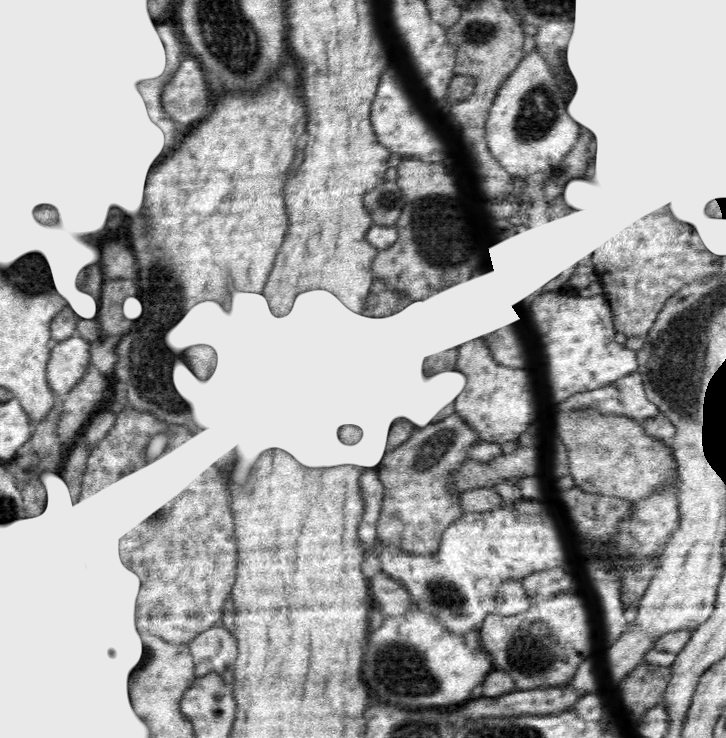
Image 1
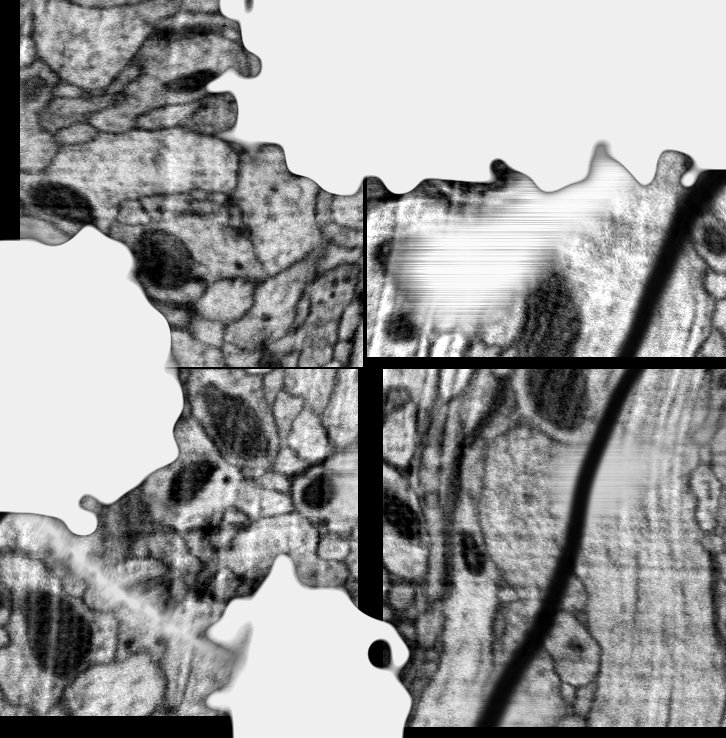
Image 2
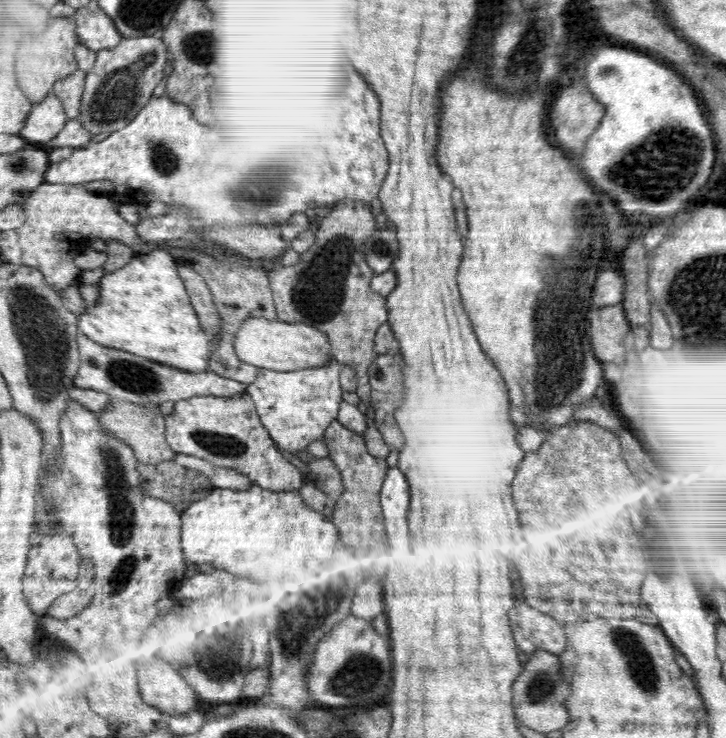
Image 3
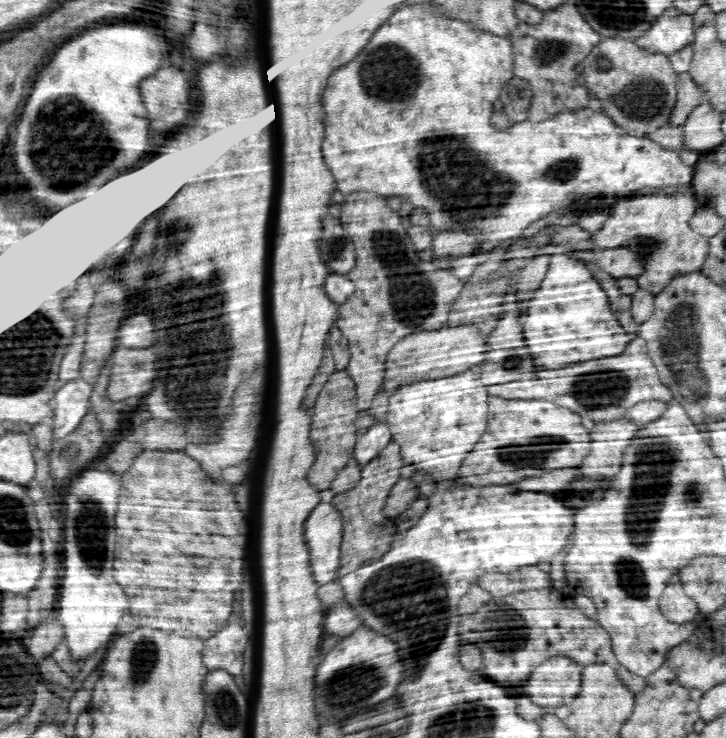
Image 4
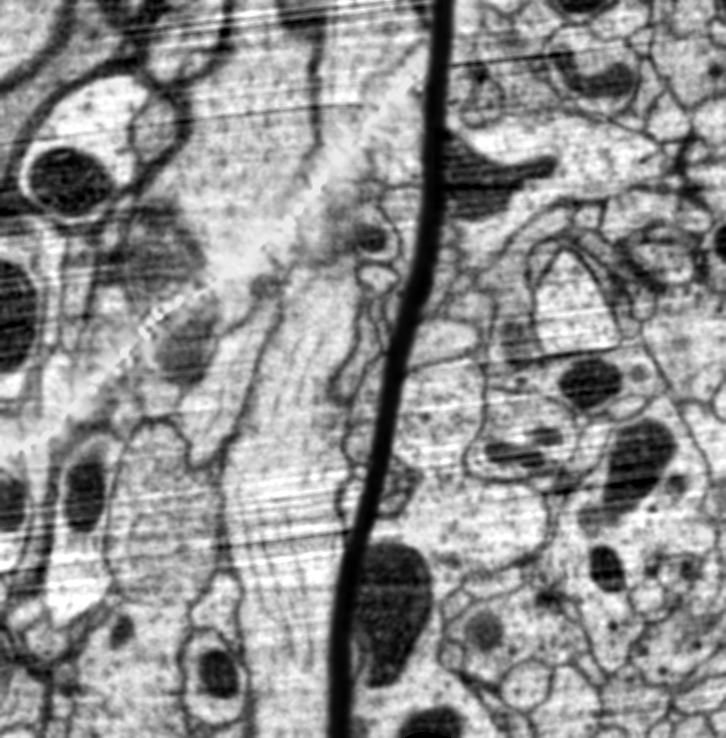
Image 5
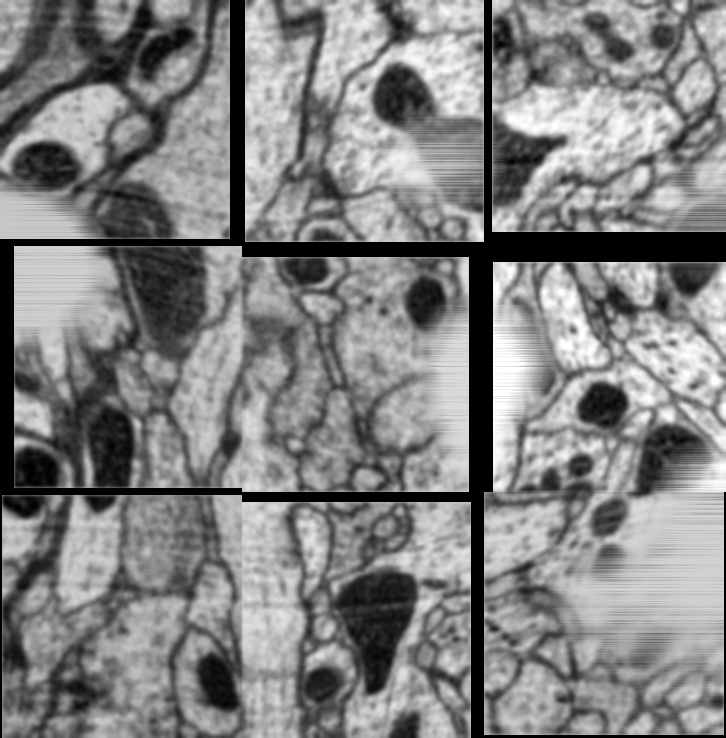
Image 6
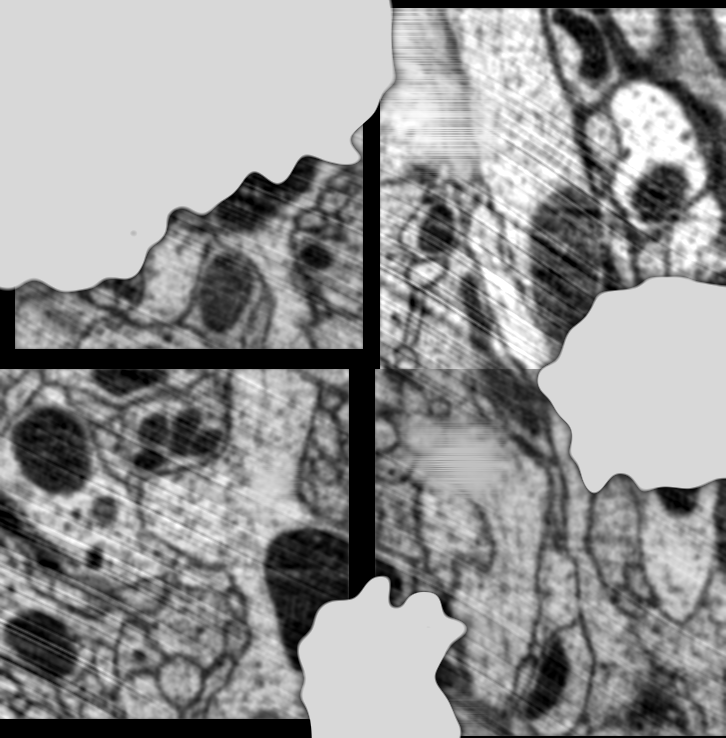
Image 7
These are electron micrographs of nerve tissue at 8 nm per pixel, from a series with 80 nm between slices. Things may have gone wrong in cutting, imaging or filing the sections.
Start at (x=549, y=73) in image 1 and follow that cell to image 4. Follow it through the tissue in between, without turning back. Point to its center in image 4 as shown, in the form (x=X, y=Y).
(x=406, y=113)

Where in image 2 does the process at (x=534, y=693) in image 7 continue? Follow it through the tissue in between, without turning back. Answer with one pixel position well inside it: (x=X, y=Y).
(x=571, y=645)

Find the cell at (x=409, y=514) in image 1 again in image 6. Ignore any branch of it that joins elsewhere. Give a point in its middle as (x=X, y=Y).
(x=352, y=531)

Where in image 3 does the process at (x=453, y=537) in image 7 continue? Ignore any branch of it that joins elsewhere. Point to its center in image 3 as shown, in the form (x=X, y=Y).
(x=394, y=492)

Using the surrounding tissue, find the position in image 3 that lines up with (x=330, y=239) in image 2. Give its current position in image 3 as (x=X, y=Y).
(x=76, y=611)

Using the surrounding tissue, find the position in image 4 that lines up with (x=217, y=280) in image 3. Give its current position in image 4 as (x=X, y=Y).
(x=506, y=278)

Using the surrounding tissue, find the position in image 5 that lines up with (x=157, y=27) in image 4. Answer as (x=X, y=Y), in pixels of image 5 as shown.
(x=153, y=63)

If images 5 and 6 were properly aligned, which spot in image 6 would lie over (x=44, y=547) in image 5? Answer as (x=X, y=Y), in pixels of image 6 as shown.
(x=60, y=538)

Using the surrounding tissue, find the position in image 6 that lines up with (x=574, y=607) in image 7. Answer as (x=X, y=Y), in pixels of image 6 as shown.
(x=191, y=605)

